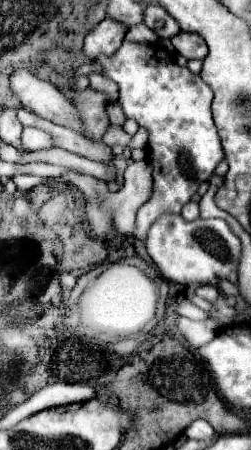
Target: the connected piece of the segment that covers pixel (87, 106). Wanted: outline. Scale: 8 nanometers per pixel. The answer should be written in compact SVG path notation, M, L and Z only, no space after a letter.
M86 89L78 91L72 103L78 107L78 113L84 121L86 131L90 131L93 141L102 141L102 133L110 125L108 115L106 115L106 97L104 93Z

